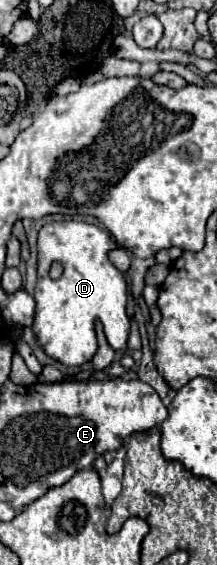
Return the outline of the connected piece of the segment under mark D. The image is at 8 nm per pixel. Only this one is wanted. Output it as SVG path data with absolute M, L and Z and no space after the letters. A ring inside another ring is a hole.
M52 222L46 224L40 234L38 234L38 306L36 306L36 316L32 324L32 332L36 340L40 342L40 348L54 360L66 364L66 366L80 366L82 362L92 360L98 344L96 344L96 330L94 322L100 320L104 324L104 334L108 338L108 344L114 350L124 352L126 342L128 342L128 332L130 332L130 322L126 314L126 300L128 300L128 286L122 276L122 272L108 260L108 250L110 246L116 246L112 238L108 236L106 230L86 224L86 222ZM52 262L62 262L64 274L60 280L52 280L48 276L50 264Z

